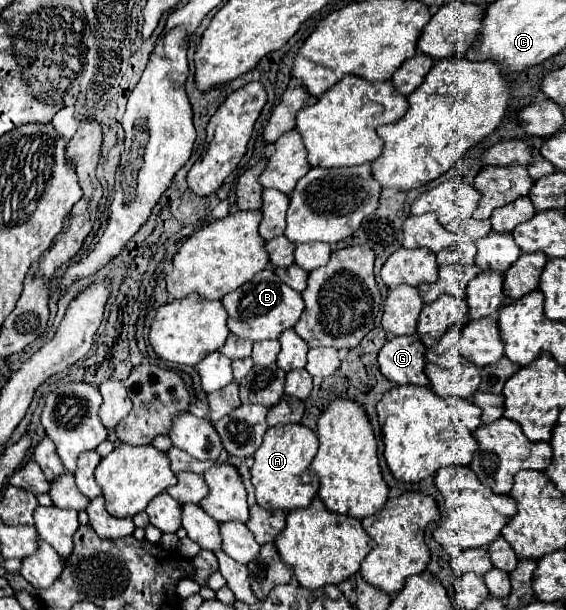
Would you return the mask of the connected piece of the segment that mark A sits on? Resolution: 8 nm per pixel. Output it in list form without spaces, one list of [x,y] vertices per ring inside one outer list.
[[[304,424],[272,426],[264,434],[264,442],[254,452],[254,466],[250,468],[252,484],[256,486],[256,500],[266,510],[296,510],[306,508],[318,494],[318,476],[308,472],[312,458],[318,450],[318,438],[314,430]]]

